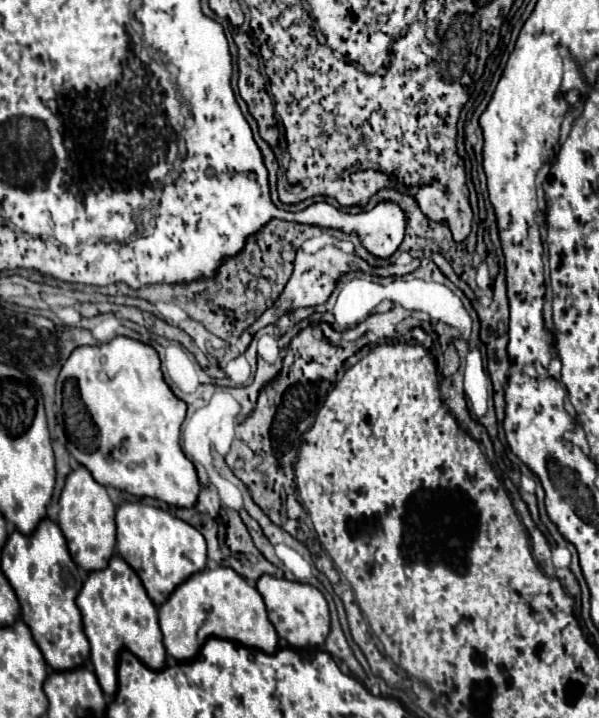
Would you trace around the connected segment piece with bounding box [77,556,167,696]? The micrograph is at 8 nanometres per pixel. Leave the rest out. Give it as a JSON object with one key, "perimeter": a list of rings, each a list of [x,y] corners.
{"perimeter":[[[113,556],[103,570],[89,572],[81,592],[77,594],[77,606],[83,616],[83,628],[91,644],[93,672],[105,694],[113,696],[117,690],[117,664],[115,658],[121,650],[135,654],[145,666],[159,670],[165,666],[165,646],[157,624],[157,606],[147,596],[135,570],[121,558]]]}

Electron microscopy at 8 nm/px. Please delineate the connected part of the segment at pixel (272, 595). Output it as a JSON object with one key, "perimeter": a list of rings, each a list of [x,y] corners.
{"perimeter":[[[263,574],[263,578],[257,580],[257,590],[265,600],[269,620],[275,626],[279,638],[295,648],[317,648],[325,642],[329,634],[329,606],[325,596],[315,586]]]}

